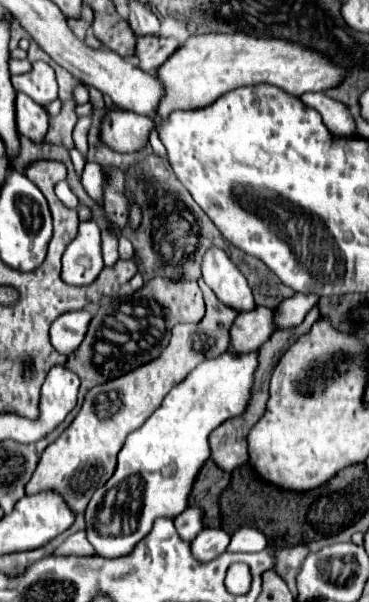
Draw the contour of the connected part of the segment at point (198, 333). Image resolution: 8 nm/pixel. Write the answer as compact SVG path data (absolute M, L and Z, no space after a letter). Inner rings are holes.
M198 281L204 301L206 315L198 323L180 323L172 329L172 339L160 357L138 365L136 369L94 387L88 391L82 409L78 411L72 425L42 453L40 465L36 467L32 479L26 485L26 495L34 495L46 489L56 489L76 515L82 515L90 497L98 487L102 487L116 469L116 455L124 445L124 439L138 429L152 411L156 411L168 391L180 383L192 367L200 361L218 357L230 345L230 327L238 315L236 309L218 301L212 289Z

